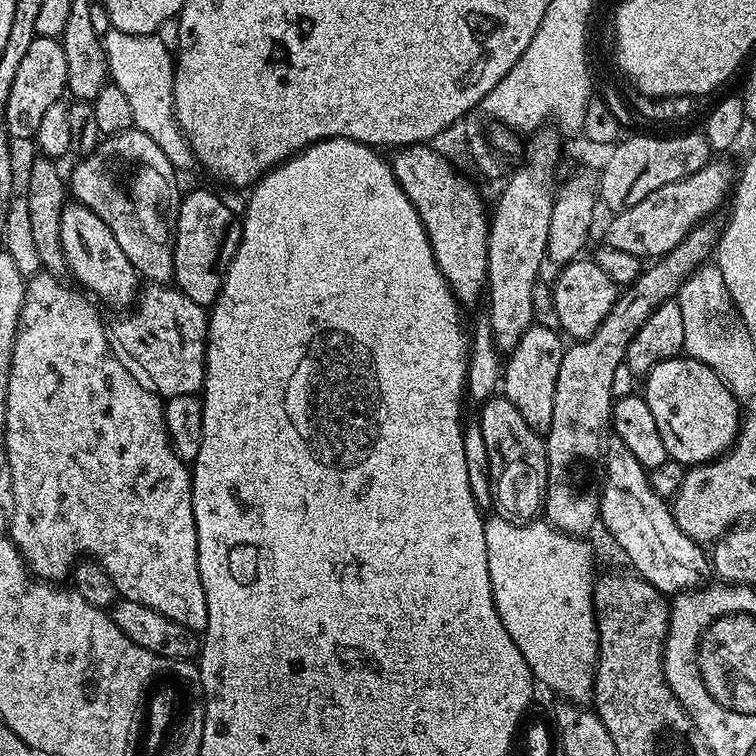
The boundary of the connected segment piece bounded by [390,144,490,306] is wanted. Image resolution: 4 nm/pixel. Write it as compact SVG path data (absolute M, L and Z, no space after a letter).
M410 144L401 148L391 157L392 173L402 186L406 198L418 210L418 218L422 218L422 226L426 226L426 234L430 238L430 246L434 250L434 258L438 262L438 270L446 278L461 305L468 306L476 299L483 297L488 282L488 225L489 213L484 212L484 204L476 193L476 188L464 176L456 173L456 168L444 156L439 156L428 144Z

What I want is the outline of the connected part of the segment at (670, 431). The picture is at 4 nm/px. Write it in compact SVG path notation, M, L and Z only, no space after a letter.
M681 354L658 362L658 366L654 366L654 370L650 370L648 375L643 377L642 395L654 413L654 422L658 422L658 434L662 434L662 442L669 457L682 465L707 464L709 460L723 456L736 441L736 434L742 423L741 401L727 389L722 378L710 366L700 361Z

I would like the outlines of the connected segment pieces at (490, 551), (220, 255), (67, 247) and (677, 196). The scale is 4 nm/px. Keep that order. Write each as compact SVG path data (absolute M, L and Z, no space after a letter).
M497 515L485 519L484 533L494 606L498 610L498 618L502 618L502 626L506 626L506 634L514 638L514 646L522 650L522 658L526 658L533 677L539 683L541 680L550 691L557 692L561 701L587 705L592 699L596 659L600 653L592 589L596 585L598 571L592 565L592 548L587 539L560 532L540 518L527 524L516 524Z
M208 188L185 191L179 208L174 212L174 284L190 302L198 302L204 309L211 309L222 290L224 274L228 263L240 245L242 220L232 213L232 208L220 196L215 196Z
M77 202L65 203L60 211L60 241L67 271L72 271L71 279L85 293L91 294L97 301L108 303L112 308L120 308L116 310L127 309L137 299L142 277L130 258L126 258L122 246L118 246L118 238L110 234L110 226L106 226L94 210Z
M724 158L713 159L702 166L698 174L670 182L659 190L654 190L654 194L646 194L642 202L634 202L634 206L615 213L604 232L603 243L609 244L614 250L626 250L626 254L641 258L664 257L667 252L674 250L674 246L678 246L678 242L682 242L682 238L686 238L686 234L690 234L690 230L697 228L705 218L711 217L708 215L723 202L724 195L727 192L729 195L733 176L734 168L732 172Z

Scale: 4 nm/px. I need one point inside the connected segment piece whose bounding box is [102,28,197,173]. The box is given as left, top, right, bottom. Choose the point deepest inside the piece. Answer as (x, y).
(143, 67)

